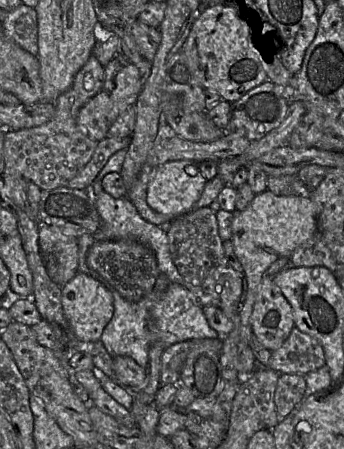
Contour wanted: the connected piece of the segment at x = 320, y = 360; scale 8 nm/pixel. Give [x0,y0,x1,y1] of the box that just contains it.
[257,326,324,375]

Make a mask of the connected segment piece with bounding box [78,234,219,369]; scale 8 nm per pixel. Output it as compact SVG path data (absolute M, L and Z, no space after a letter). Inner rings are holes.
M84 234L78 238L78 271L102 283L112 294L113 317L105 327L100 339L112 357L129 356L146 369L148 351L151 345L160 345L163 349L166 349L178 342L218 338L219 334L209 326L202 307L193 301L192 293L183 285L170 283L165 291L153 291L141 301L135 303L124 299L106 279L88 267L86 262L87 252L94 243L95 239L91 234Z

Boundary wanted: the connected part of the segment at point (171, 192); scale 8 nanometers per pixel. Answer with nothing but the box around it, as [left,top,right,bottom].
[147,160,207,218]

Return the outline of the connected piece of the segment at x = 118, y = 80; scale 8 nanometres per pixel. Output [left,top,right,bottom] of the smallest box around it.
[107,61,142,125]

